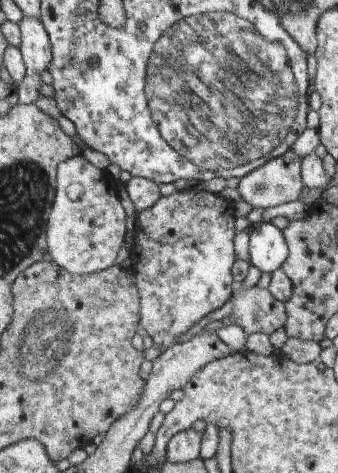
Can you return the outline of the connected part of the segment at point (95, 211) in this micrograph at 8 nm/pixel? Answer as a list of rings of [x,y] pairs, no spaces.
[[[84,155],[58,164],[51,211],[47,222],[47,252],[52,262],[73,275],[99,273],[116,262],[126,234],[126,214],[118,198],[118,186]]]

